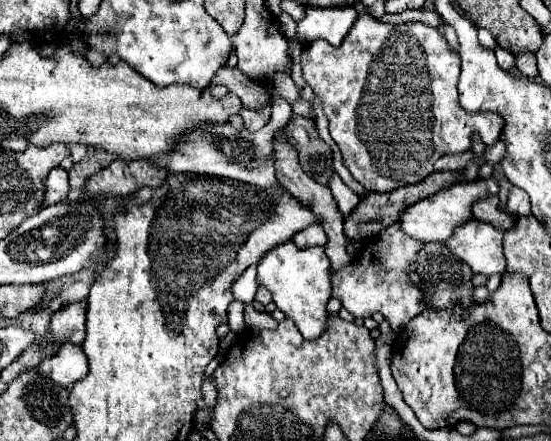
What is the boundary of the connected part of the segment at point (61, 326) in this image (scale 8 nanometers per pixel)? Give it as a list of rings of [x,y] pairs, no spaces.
[[[71,303],[65,305],[63,309],[59,309],[57,313],[53,313],[49,329],[43,337],[43,341],[37,343],[37,349],[41,349],[41,353],[45,353],[47,347],[51,345],[63,345],[63,343],[73,343],[73,345],[81,345],[85,339],[85,309],[87,303]]]

